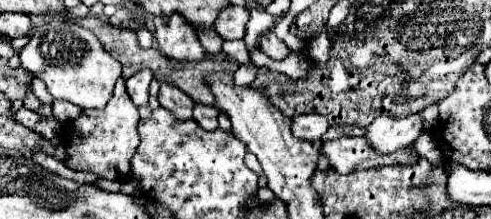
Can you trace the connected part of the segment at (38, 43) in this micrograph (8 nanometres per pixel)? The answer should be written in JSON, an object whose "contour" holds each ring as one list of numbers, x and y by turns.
{"contour":[[50,21,36,27,30,43,20,51,20,63,46,83,54,99,70,101,82,109,102,109,110,101,114,83,122,73,122,63,104,49,94,33,66,21]]}

